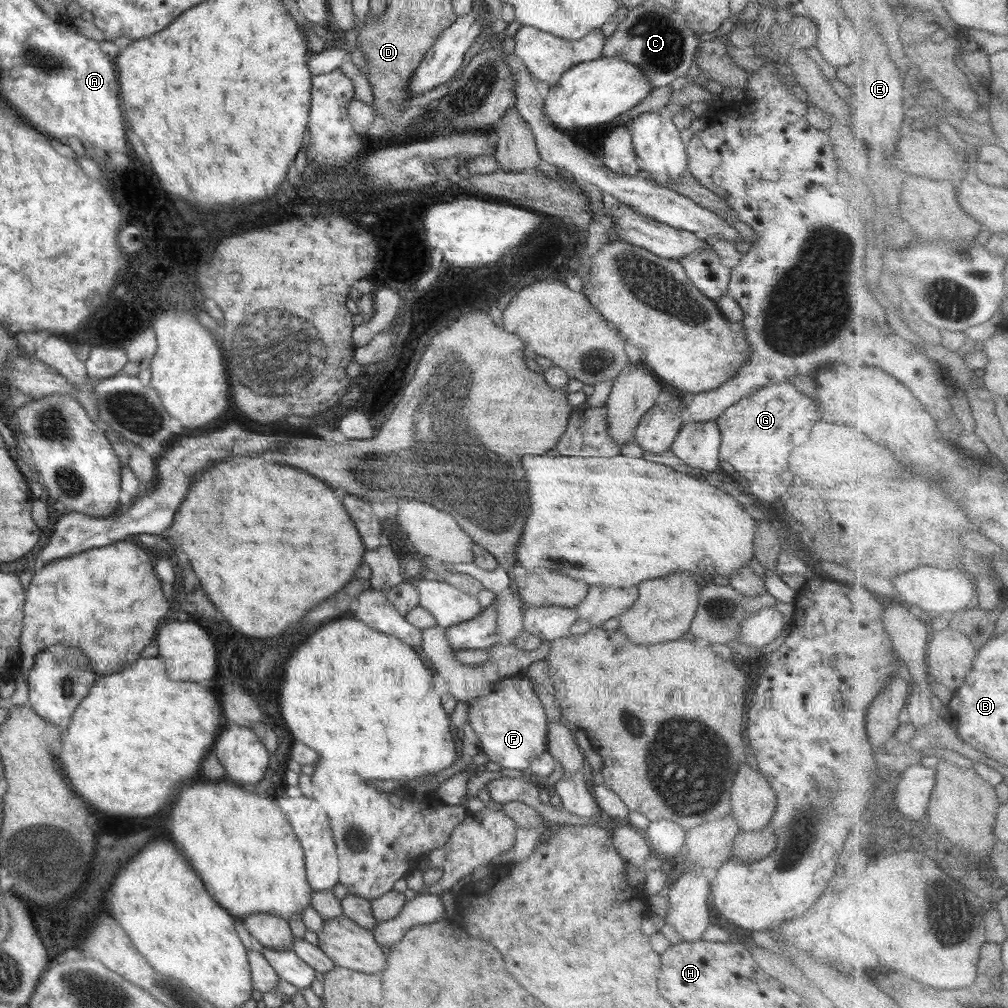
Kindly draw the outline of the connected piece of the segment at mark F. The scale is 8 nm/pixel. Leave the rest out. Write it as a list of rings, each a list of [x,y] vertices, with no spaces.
[[[518,673],[512,678],[502,678],[498,680],[496,688],[492,694],[486,694],[478,700],[474,700],[469,704],[468,722],[476,732],[478,740],[482,745],[481,752],[486,754],[490,761],[496,762],[502,769],[510,768],[510,770],[528,771],[531,762],[534,761],[540,754],[547,752],[546,738],[548,720],[545,714],[544,706],[541,704],[534,691],[534,684],[524,673]]]

